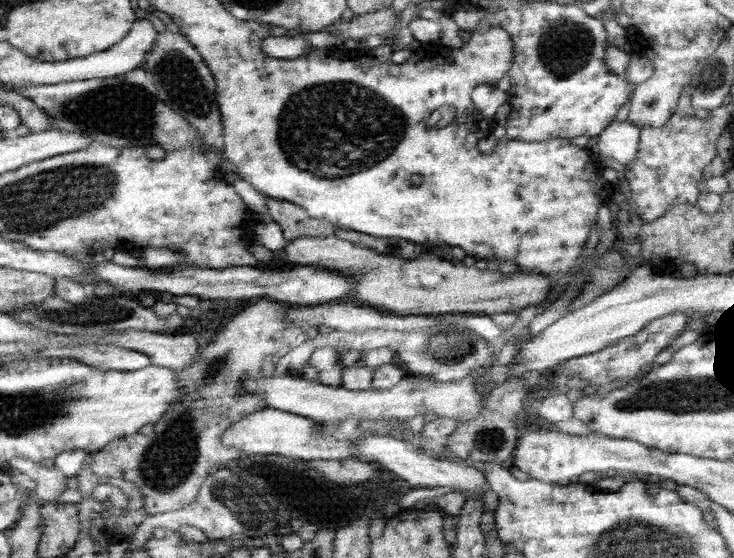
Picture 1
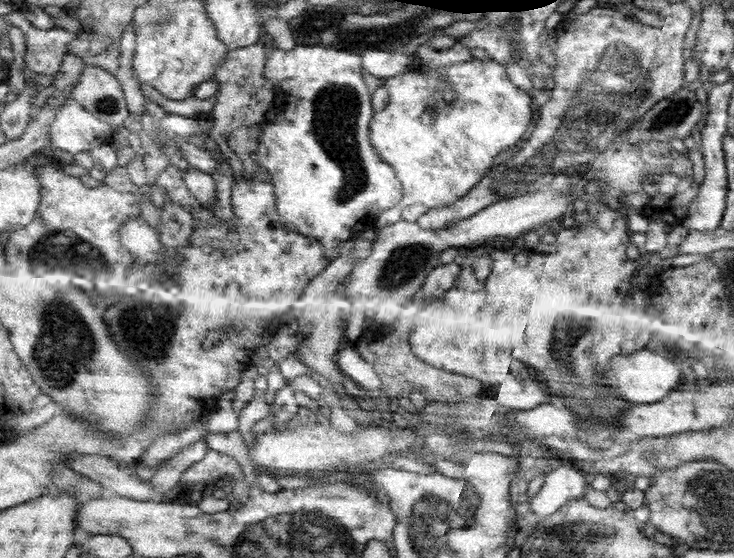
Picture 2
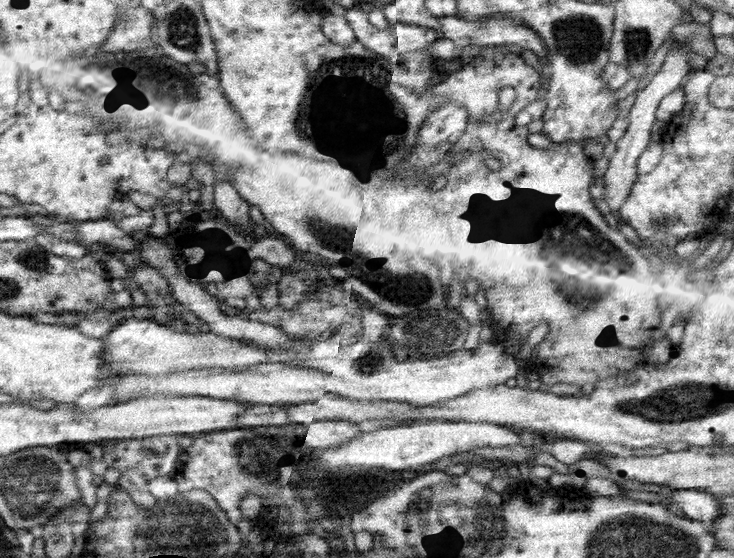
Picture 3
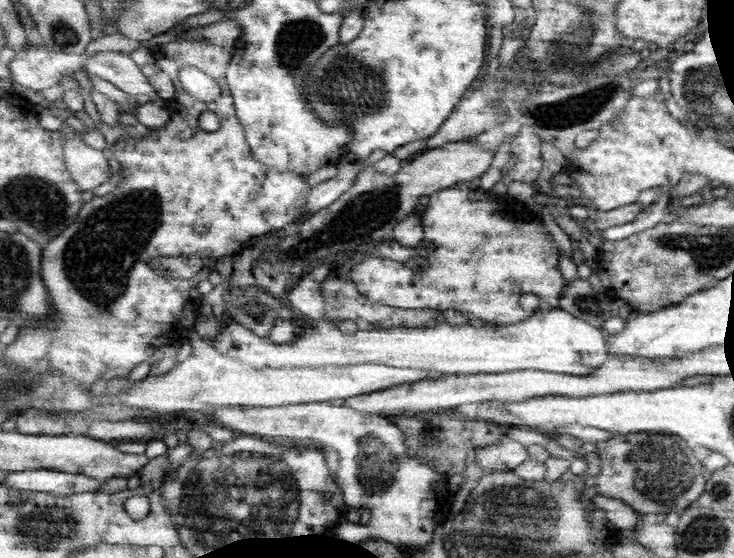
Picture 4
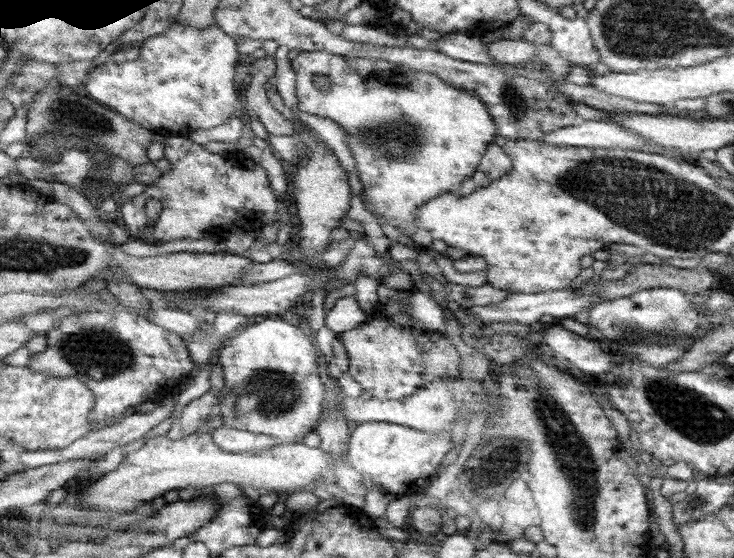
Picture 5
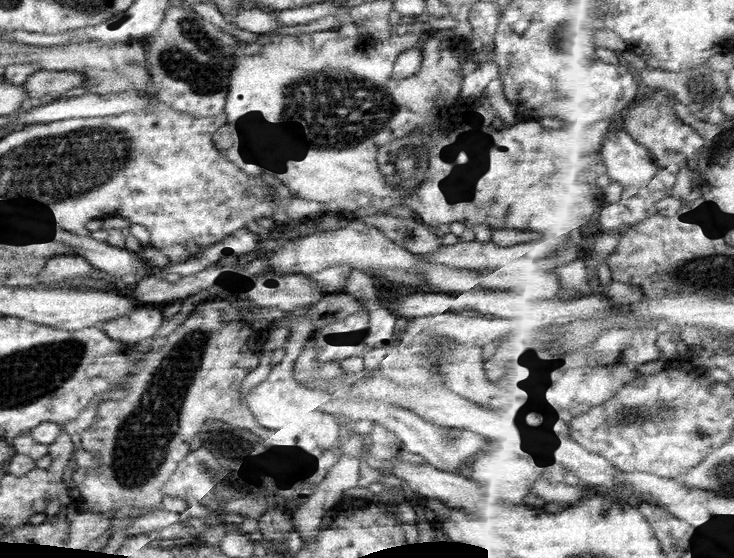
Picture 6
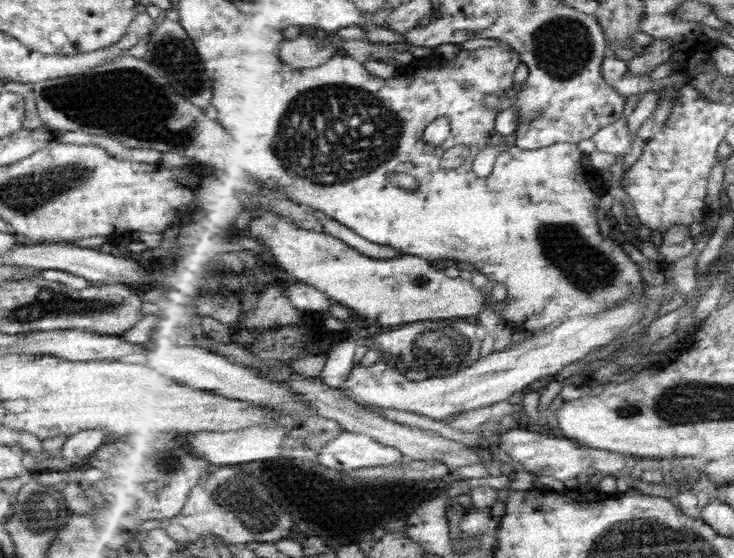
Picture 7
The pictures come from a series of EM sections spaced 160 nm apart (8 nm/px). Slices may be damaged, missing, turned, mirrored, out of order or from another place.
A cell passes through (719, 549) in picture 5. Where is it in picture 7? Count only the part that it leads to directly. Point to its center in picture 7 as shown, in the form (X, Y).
(78, 536)

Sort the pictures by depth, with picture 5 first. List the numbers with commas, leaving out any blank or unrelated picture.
5, 6, 1, 7, 3, 4, 2

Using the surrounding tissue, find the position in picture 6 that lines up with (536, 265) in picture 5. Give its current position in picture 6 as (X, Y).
(187, 236)

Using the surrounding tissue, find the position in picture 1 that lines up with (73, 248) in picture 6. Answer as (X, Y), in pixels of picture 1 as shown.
(83, 282)

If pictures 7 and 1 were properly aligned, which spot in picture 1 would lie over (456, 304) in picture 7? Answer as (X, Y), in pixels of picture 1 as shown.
(458, 298)

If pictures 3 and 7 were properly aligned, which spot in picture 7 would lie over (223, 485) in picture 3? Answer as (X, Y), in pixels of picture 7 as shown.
(231, 519)

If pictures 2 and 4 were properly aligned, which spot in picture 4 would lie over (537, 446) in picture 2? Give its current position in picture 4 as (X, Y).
(474, 409)

